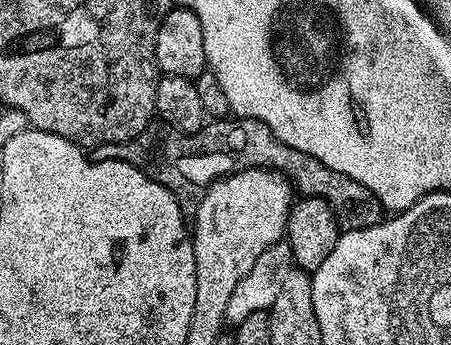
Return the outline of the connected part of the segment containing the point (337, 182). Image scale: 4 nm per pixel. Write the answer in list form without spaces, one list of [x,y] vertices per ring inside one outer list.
[[[232,116],[227,120],[212,120],[197,134],[183,134],[182,131],[176,130],[168,123],[156,120],[145,128],[137,138],[121,142],[119,146],[115,147],[114,154],[119,161],[130,163],[131,166],[138,168],[158,184],[165,186],[176,197],[181,212],[188,220],[195,219],[198,204],[204,199],[208,187],[217,178],[224,178],[227,174],[237,174],[239,170],[283,172],[294,183],[297,195],[306,198],[321,198],[330,204],[330,208],[336,214],[336,223],[340,226],[341,231],[370,228],[374,224],[378,224],[386,214],[384,207],[374,196],[374,192],[370,192],[370,188],[358,184],[358,180],[350,180],[350,176],[346,176],[342,172],[334,172],[330,168],[326,168],[326,164],[322,164],[322,160],[314,160],[314,156],[303,154],[286,144],[282,144],[282,140],[278,140],[278,136],[274,136],[274,132],[270,132],[270,128],[266,128],[265,123],[256,118]]]

